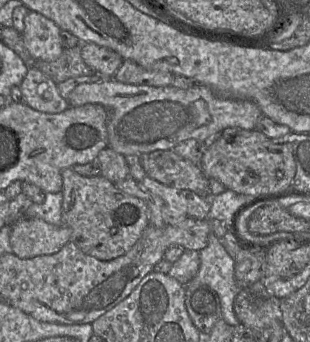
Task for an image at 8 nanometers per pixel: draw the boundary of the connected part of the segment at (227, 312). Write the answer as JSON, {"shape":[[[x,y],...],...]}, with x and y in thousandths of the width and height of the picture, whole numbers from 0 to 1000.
{"shape":[[[681,675],[668,719],[642,734],[645,778],[616,825],[684,842],[706,865],[716,930],[745,953],[774,944],[755,915],[755,874],[777,848],[755,807],[758,760]]]}

